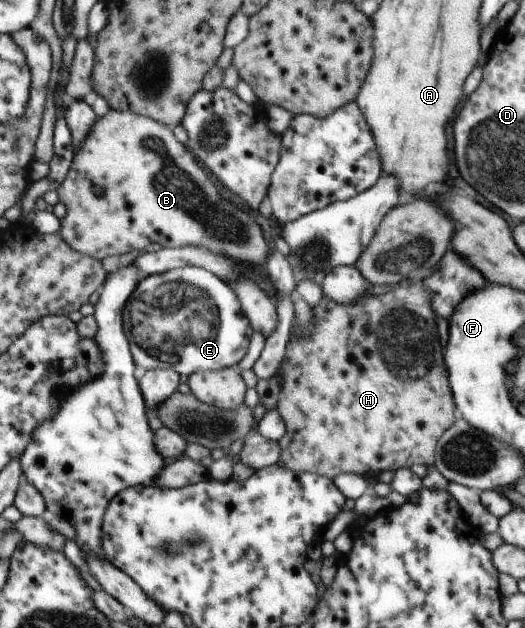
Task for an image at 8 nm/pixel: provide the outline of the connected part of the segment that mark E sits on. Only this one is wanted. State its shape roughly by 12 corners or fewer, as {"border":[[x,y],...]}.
{"border":[[190,266],[126,302],[136,366],[236,368],[253,326],[230,284]]}

